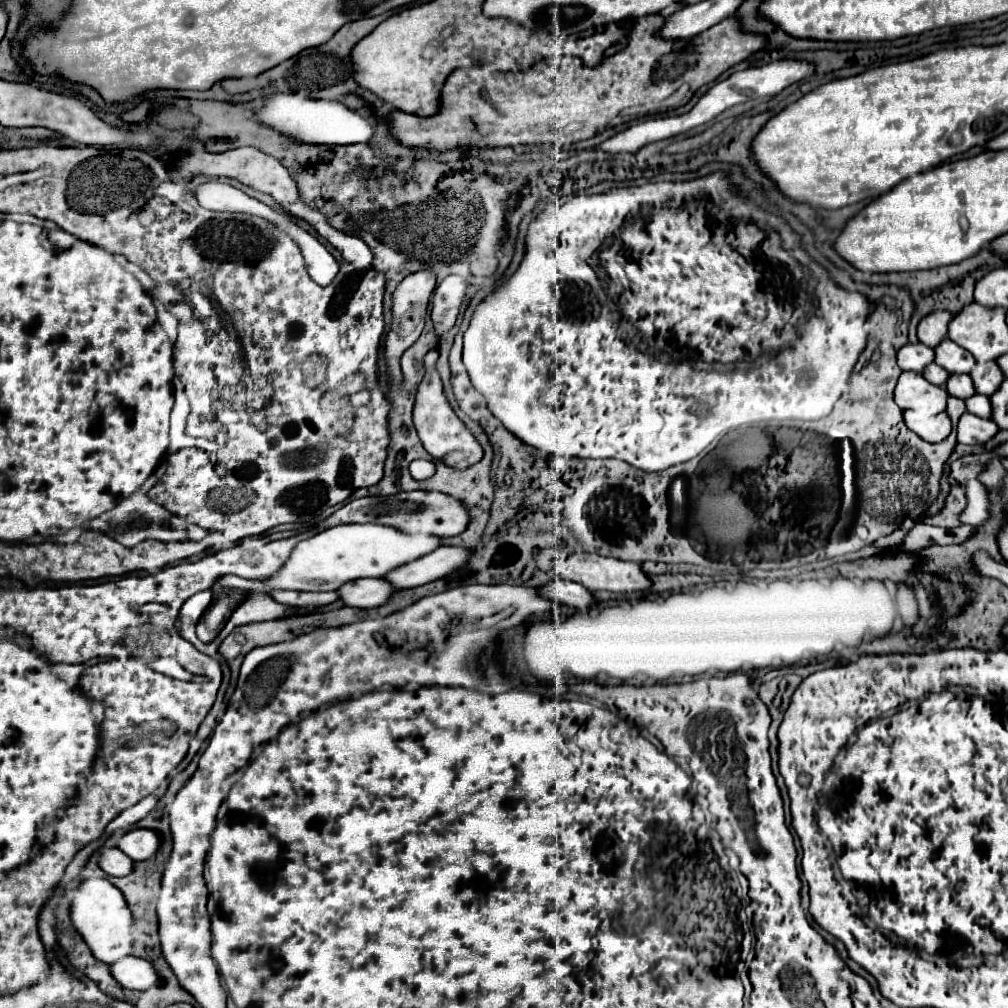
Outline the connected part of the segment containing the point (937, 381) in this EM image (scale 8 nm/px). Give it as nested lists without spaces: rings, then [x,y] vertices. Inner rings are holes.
[[[930,363],[928,367],[924,367],[922,377],[924,377],[924,379],[928,379],[930,383],[934,383],[934,385],[944,387],[944,383],[946,383],[946,379],[948,379],[948,371],[946,371],[946,369],[942,369],[942,367],[938,367],[936,363]]]

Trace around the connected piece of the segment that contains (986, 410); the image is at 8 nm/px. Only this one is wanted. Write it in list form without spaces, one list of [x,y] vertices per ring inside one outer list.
[[[972,395],[966,401],[966,409],[978,417],[990,417],[992,415],[992,407],[990,407],[990,399],[984,395]]]

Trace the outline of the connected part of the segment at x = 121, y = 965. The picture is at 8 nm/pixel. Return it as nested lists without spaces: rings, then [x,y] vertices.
[[[126,955],[118,959],[116,963],[110,965],[112,977],[124,987],[124,989],[134,989],[134,991],[146,991],[154,983],[158,983],[158,973],[146,959]]]

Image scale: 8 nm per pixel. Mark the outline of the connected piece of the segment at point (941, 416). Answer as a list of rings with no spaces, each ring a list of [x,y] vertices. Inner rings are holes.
[[[904,411],[902,415],[906,427],[930,443],[942,441],[952,429],[950,417],[946,413],[938,413],[936,417],[920,417],[916,411]]]

